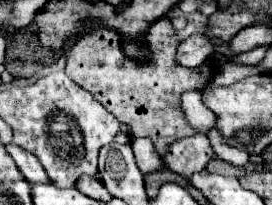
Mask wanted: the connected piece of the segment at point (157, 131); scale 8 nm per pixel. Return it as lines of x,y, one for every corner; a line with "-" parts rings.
167,17
151,24
143,36
143,42
147,50
151,47
149,53
147,52
145,60
133,60
125,56
119,32
111,28
91,26
85,34
77,36
69,48
65,48
65,72
79,86
89,90
119,122
129,124
131,136
151,138
159,156
163,158
169,144
199,132
189,126
185,112
181,110
181,94
187,90
207,88
215,74
215,64
205,62
199,68
179,66
175,60
179,38

